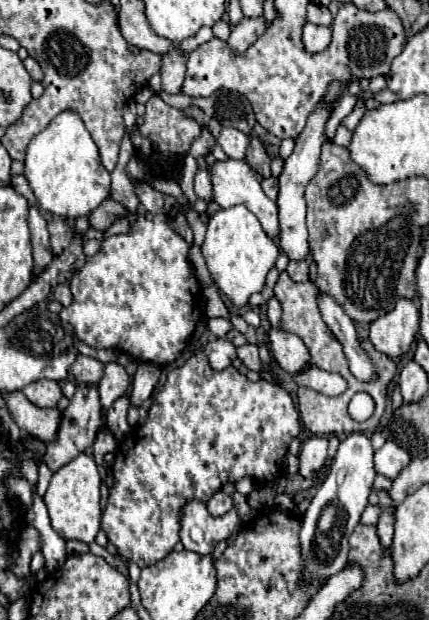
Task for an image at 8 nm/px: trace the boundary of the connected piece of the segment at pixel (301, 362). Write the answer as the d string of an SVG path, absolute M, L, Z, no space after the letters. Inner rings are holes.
M270 330L270 354L278 362L284 372L300 372L308 366L308 348L296 334L288 334L284 330Z

